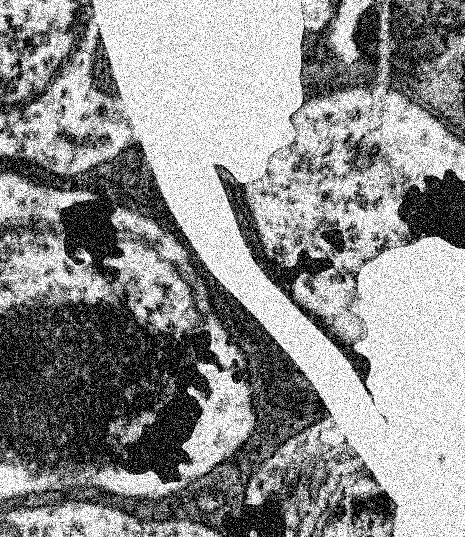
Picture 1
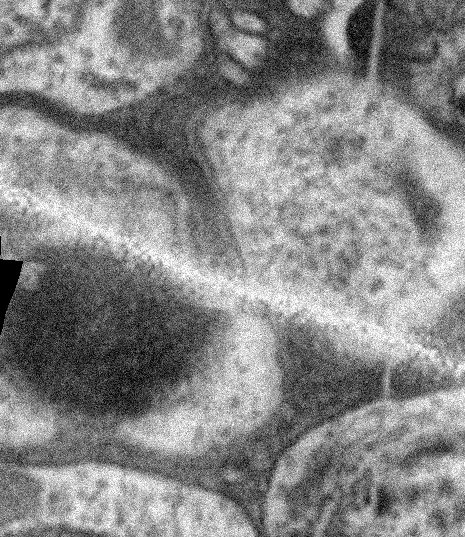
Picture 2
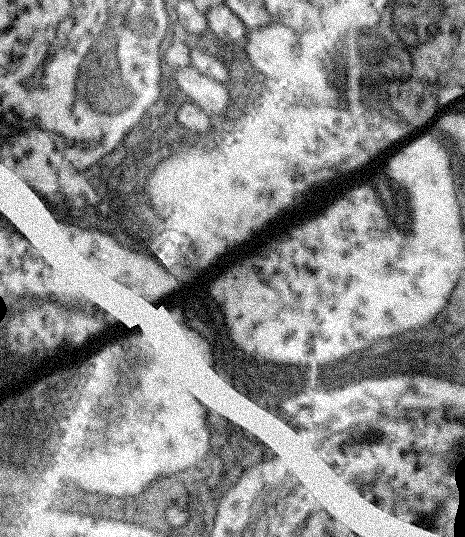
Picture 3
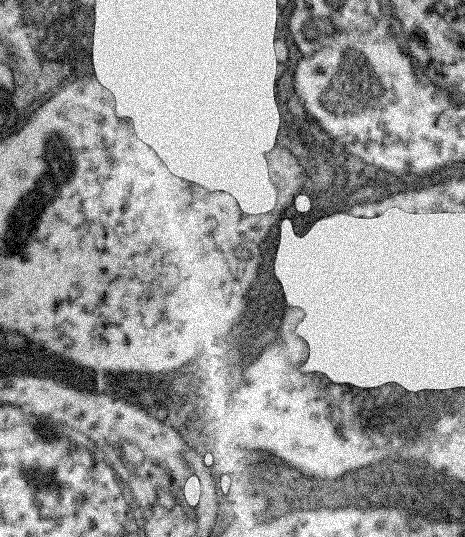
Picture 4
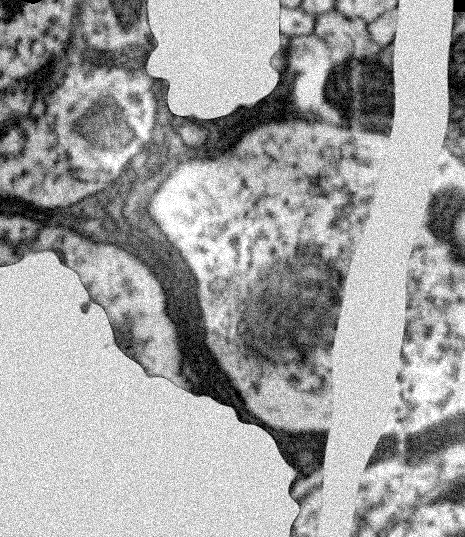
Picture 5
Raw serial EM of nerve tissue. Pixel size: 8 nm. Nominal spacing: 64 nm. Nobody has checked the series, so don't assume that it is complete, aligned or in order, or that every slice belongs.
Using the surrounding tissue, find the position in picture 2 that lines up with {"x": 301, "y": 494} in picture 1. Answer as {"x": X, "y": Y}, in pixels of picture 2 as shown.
{"x": 327, "y": 479}

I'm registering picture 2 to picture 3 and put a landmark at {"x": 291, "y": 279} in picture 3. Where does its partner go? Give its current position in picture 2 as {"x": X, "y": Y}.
{"x": 324, "y": 286}

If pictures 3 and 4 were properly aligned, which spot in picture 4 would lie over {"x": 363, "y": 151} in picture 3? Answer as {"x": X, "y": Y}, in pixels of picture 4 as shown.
{"x": 96, "y": 122}

